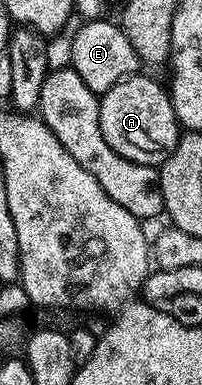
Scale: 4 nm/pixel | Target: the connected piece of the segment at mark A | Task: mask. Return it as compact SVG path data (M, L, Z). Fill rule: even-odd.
M143 74L130 75L102 95L99 101L101 133L105 141L109 141L109 149L121 153L121 157L158 168L167 160L169 153L177 149L181 128L168 88Z

